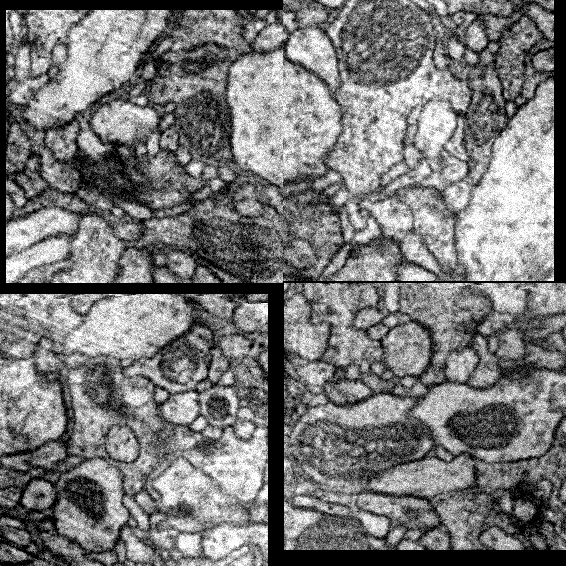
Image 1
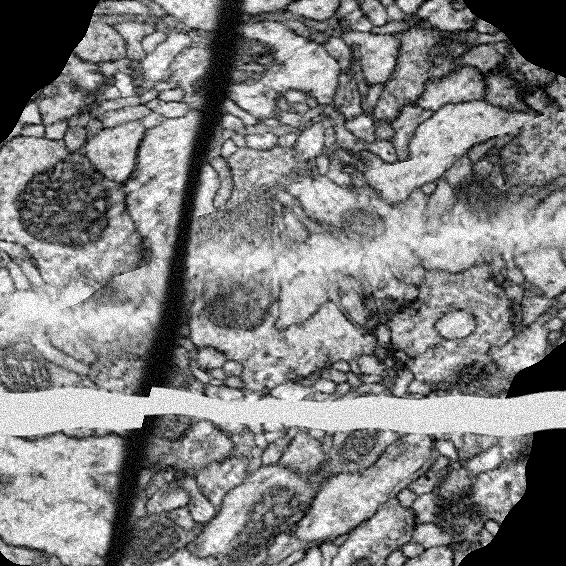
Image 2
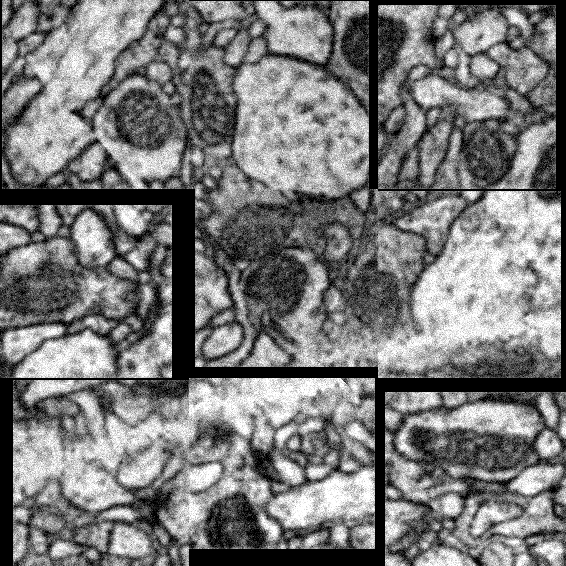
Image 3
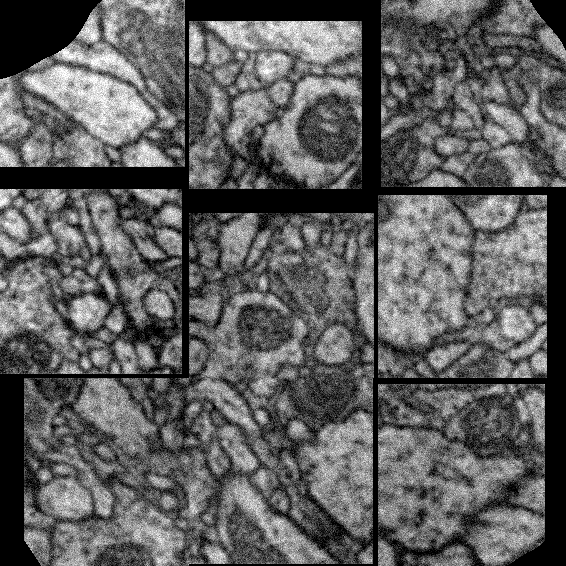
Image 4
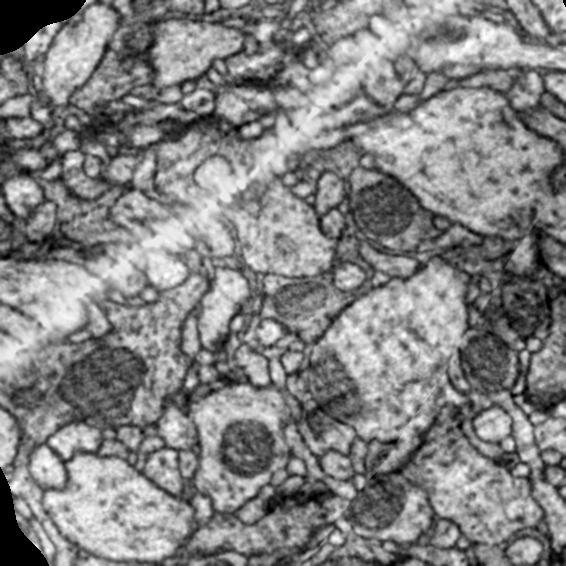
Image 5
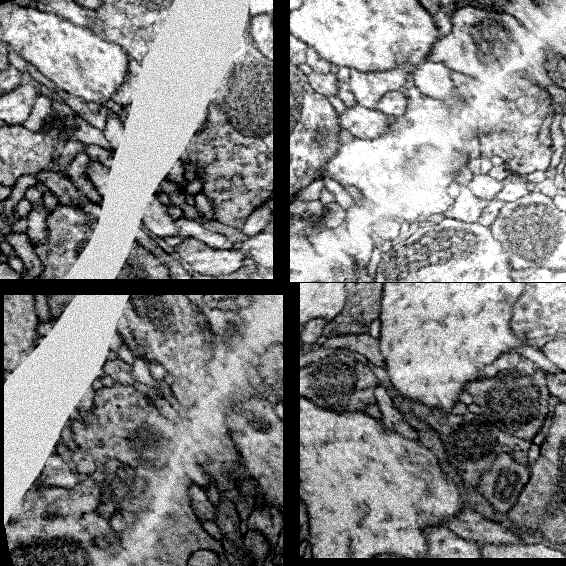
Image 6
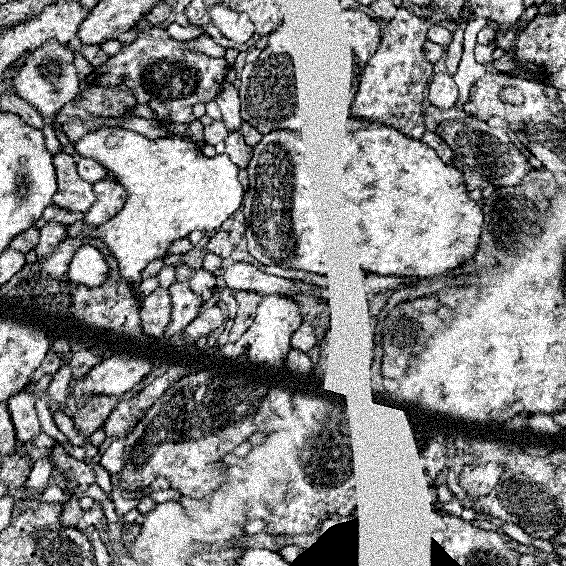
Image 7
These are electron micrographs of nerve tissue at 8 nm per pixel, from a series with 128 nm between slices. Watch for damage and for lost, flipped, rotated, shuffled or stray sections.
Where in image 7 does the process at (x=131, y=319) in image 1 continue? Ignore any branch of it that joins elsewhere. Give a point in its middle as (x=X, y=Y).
(x=0, y=361)

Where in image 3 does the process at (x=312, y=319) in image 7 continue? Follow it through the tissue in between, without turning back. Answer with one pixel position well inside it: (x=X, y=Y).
(x=248, y=221)

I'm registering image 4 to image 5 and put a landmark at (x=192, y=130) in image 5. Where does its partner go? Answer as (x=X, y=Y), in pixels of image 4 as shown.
(x=113, y=328)

